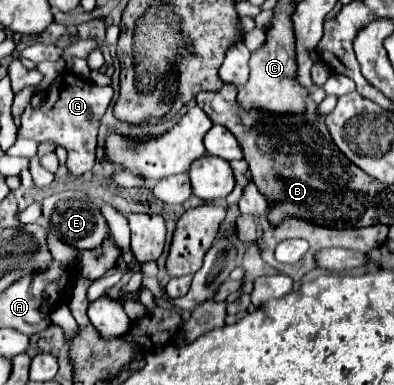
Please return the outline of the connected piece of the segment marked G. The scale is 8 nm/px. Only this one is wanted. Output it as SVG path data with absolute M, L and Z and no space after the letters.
M62 74L50 84L46 104L42 104L42 108L28 106L24 110L18 138L32 138L36 142L54 140L68 150L68 170L76 176L84 174L94 166L98 126L104 112L112 104L112 98L112 86L96 86L90 80L86 82L80 78L70 78L70 74Z

